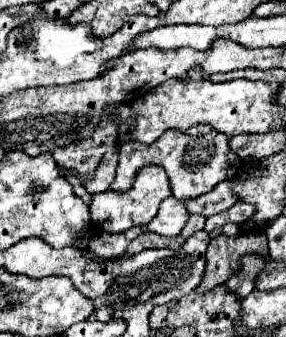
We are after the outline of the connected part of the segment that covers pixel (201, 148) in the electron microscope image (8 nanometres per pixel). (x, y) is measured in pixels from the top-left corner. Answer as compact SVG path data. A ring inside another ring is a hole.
M194 124L194 128L188 128L188 132L172 132L172 130L164 132L164 136L156 140L156 144L136 144L136 142L120 144L118 146L120 162L118 162L112 188L118 192L124 192L132 186L132 180L138 168L146 164L160 164L170 178L172 194L178 200L186 200L186 198L194 198L204 192L210 192L218 182L230 180L236 176L236 172L228 172L228 166L238 166L240 158L228 148L228 140L230 136L216 132L210 124Z

